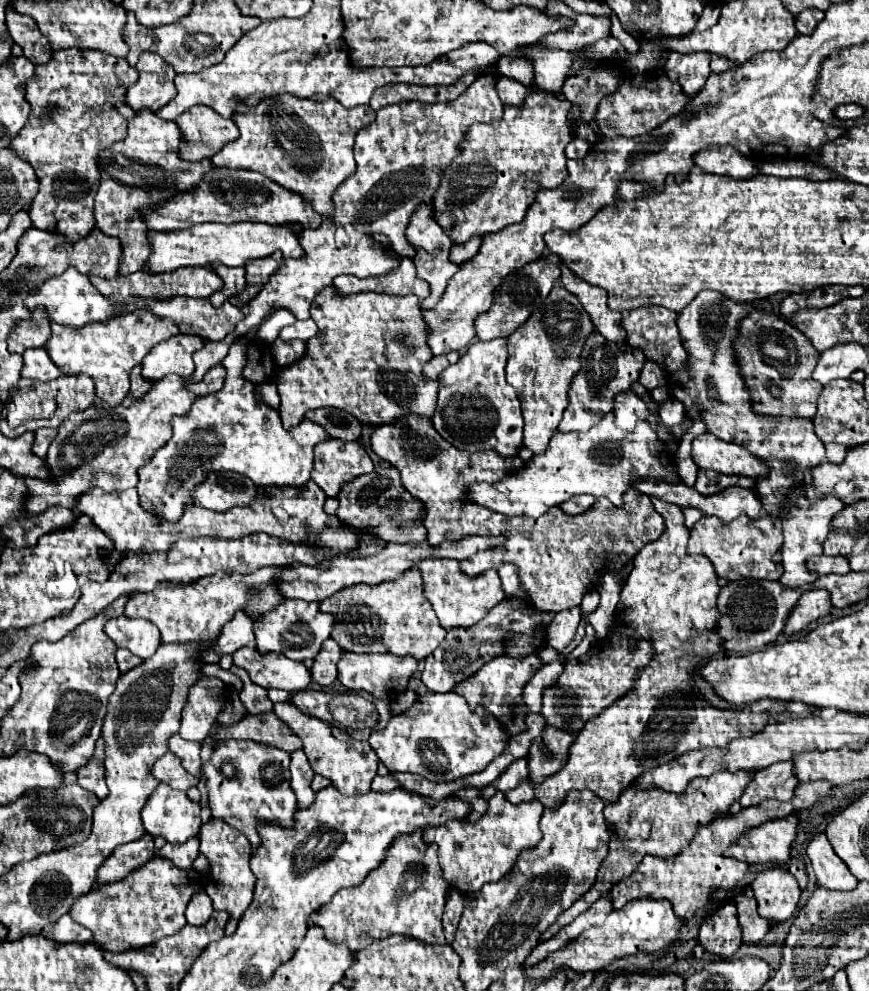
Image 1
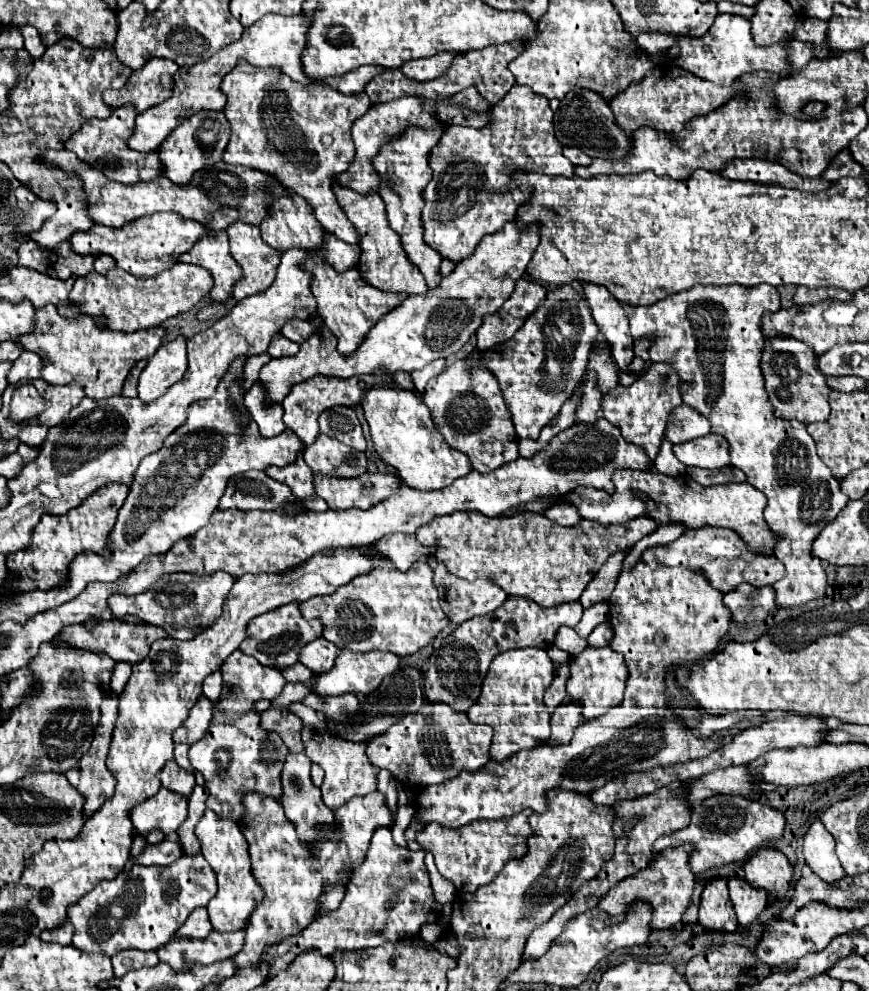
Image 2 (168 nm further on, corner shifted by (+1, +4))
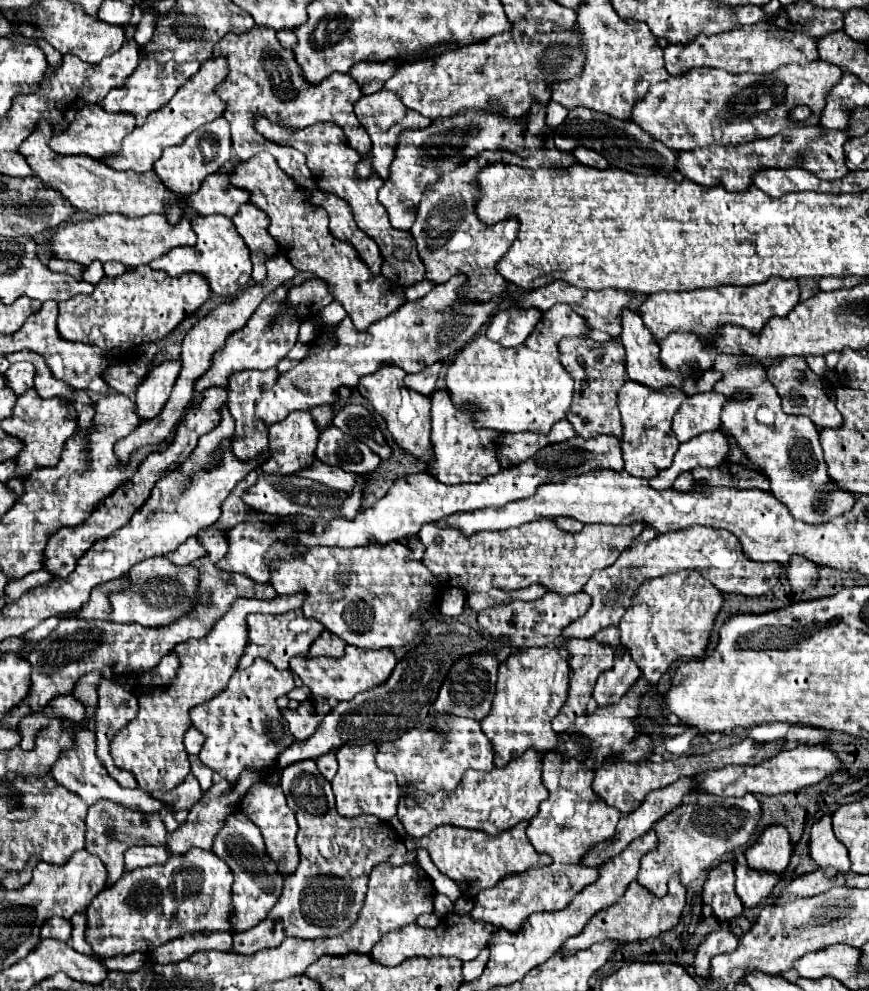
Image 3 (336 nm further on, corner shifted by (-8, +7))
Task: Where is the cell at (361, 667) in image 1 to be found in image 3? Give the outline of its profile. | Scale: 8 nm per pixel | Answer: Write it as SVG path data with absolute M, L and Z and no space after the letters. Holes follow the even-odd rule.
M348 646L342 658L292 658L290 670L310 688L314 696L332 698L332 700L352 700L358 692L366 692L374 686L380 686L388 680L396 664L396 658L390 650L366 650L358 646Z

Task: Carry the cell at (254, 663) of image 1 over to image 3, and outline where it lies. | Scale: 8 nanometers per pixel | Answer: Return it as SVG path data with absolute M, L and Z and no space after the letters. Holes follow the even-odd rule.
M256 660L250 668L236 670L220 696L192 710L194 728L206 736L200 760L230 782L238 780L244 768L268 770L276 756L294 742L294 736L276 706L276 698L288 694L292 688L292 672L276 670L266 660Z

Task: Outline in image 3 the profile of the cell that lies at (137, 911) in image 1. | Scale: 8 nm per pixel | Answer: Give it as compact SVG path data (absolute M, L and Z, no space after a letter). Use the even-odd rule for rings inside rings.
M192 848L190 852L186 852L182 856L170 856L170 860L166 864L156 864L156 866L150 866L150 868L136 868L134 872L124 872L124 876L114 884L114 888L102 890L92 900L92 904L86 908L86 916L88 916L86 940L92 946L92 950L98 956L104 956L104 958L112 958L112 956L118 956L118 954L132 954L132 952L148 954L148 952L156 950L158 946L162 946L162 944L166 944L170 940L176 940L176 938L180 938L184 934L212 934L212 932L230 932L230 934L234 934L236 930L232 928L232 922L230 922L232 914L234 914L234 906L232 906L232 872L230 872L228 864L222 862L222 860L218 860L218 856L214 856L214 852L210 852L210 850Z

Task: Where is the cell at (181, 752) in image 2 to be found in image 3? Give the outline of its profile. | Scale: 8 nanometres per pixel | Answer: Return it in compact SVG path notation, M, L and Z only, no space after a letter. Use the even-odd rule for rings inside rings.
M190 756L190 764L192 764L192 774L194 774L196 780L200 782L200 788L206 792L206 790L212 786L214 772L212 772L208 766L204 766L198 756Z

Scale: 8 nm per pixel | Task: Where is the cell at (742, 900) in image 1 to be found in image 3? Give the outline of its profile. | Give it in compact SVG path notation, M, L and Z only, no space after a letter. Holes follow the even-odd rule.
M736 864L734 874L736 874L736 892L742 898L744 906L748 908L756 906L762 898L770 896L774 884L778 882L774 874L768 874L764 870L754 870L748 864Z

